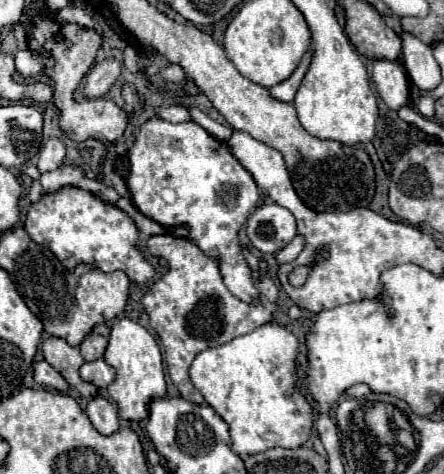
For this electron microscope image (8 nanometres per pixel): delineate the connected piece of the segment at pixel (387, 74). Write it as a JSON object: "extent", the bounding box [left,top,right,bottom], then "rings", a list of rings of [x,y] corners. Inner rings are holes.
{"extent":[371,59,409,111],"rings":[[[387,59],[375,61],[371,79],[377,85],[377,91],[389,109],[397,111],[399,107],[407,105],[409,85],[407,85],[407,73],[401,67],[401,63]]]}

